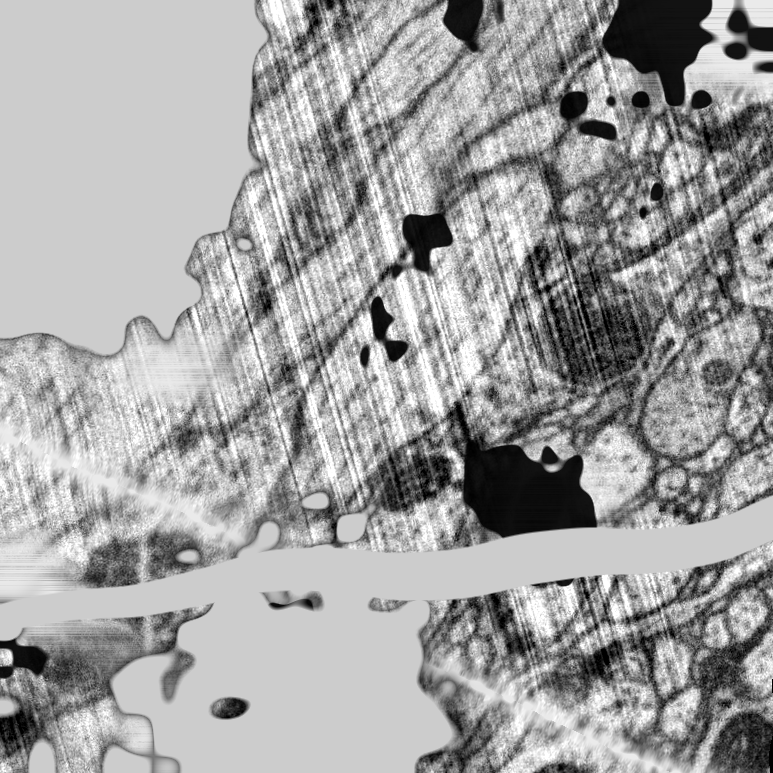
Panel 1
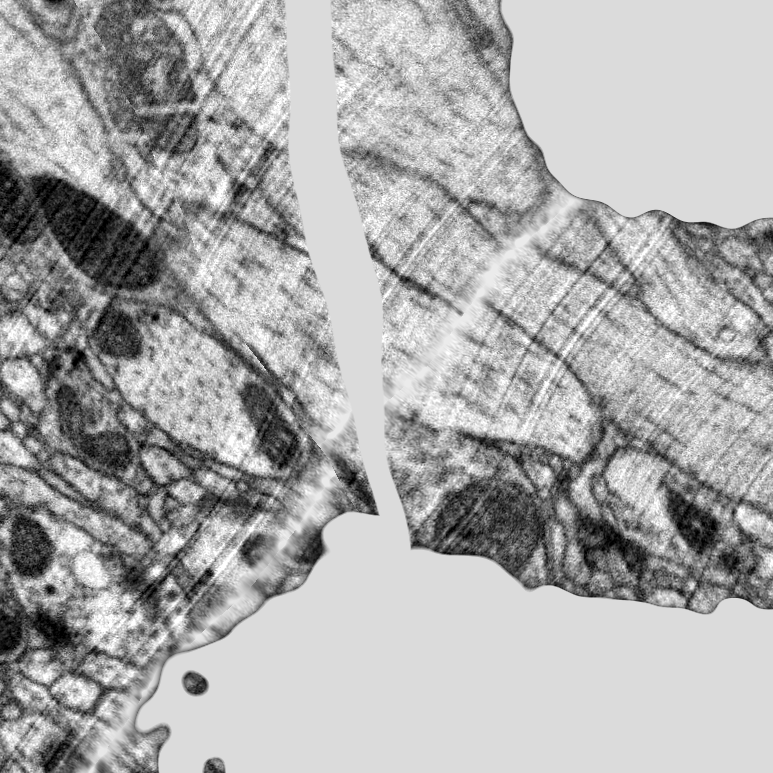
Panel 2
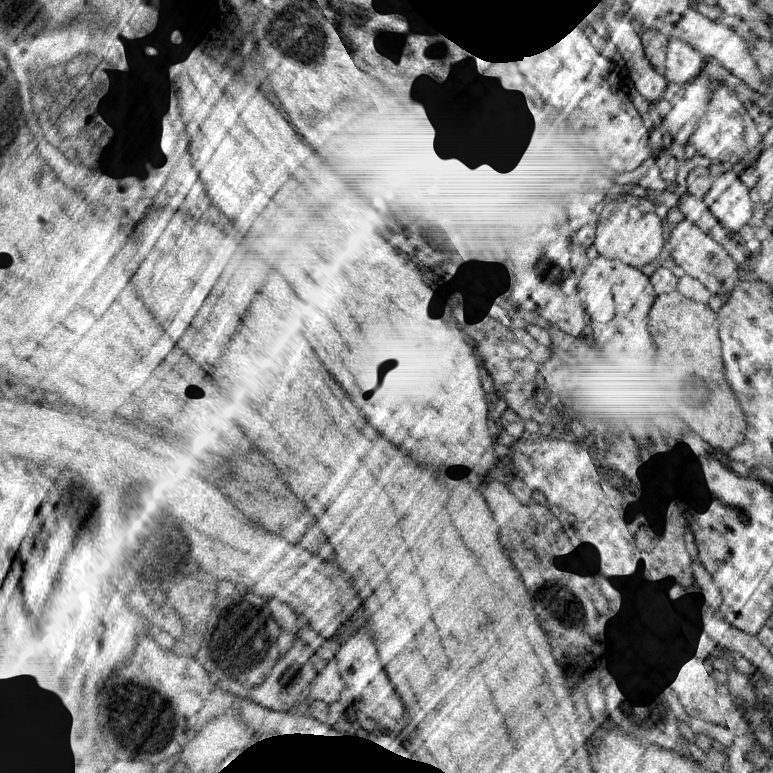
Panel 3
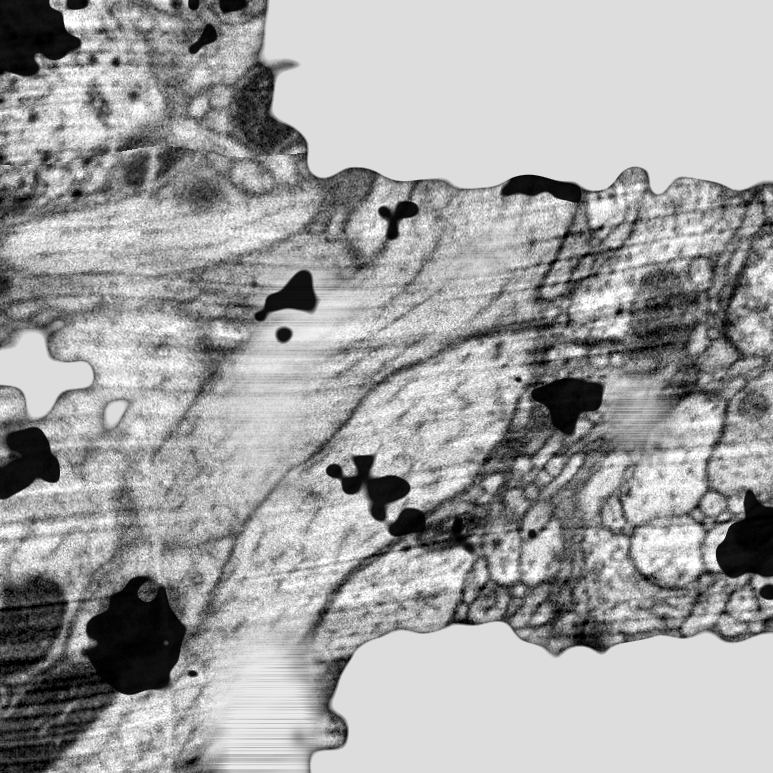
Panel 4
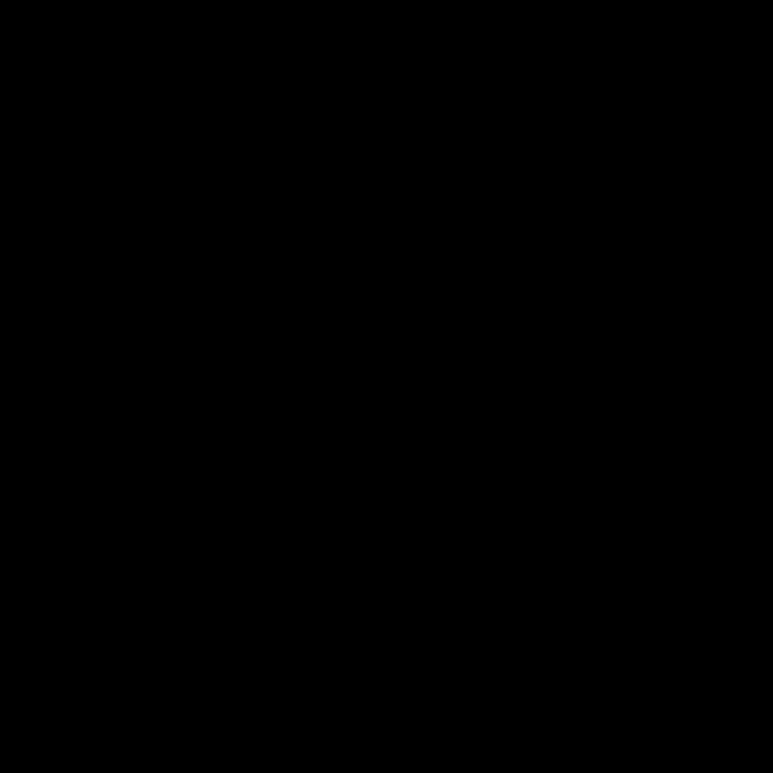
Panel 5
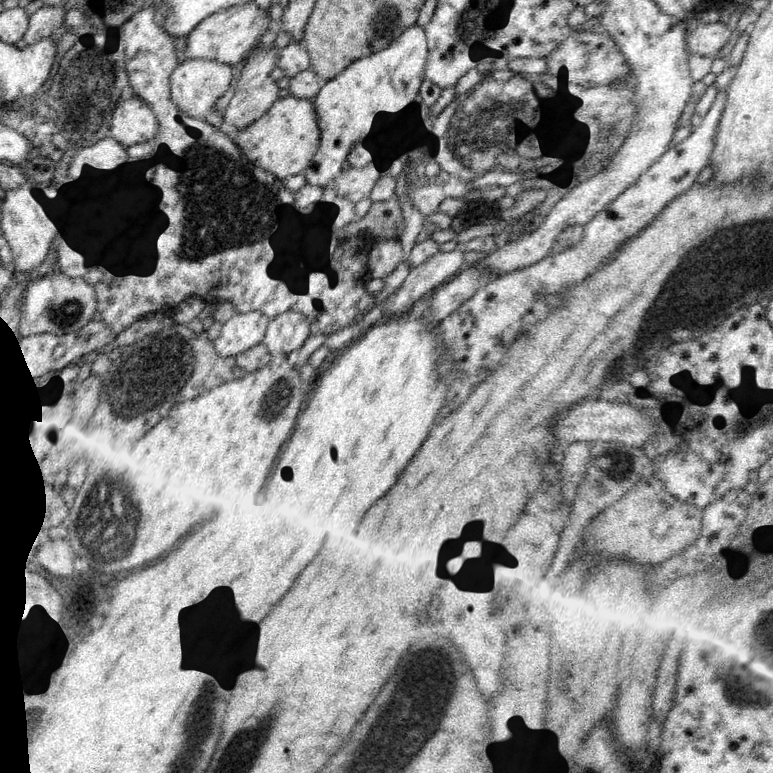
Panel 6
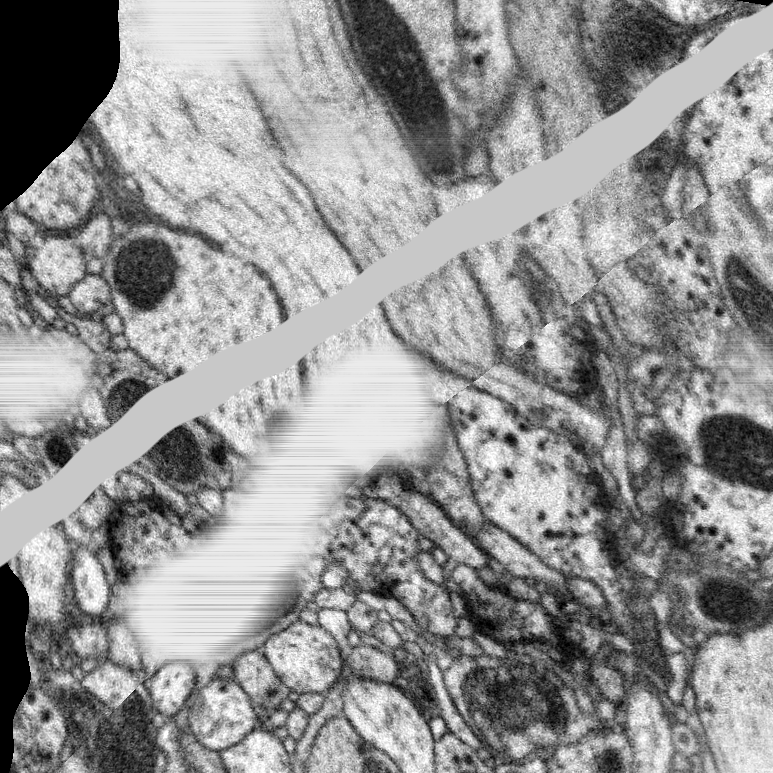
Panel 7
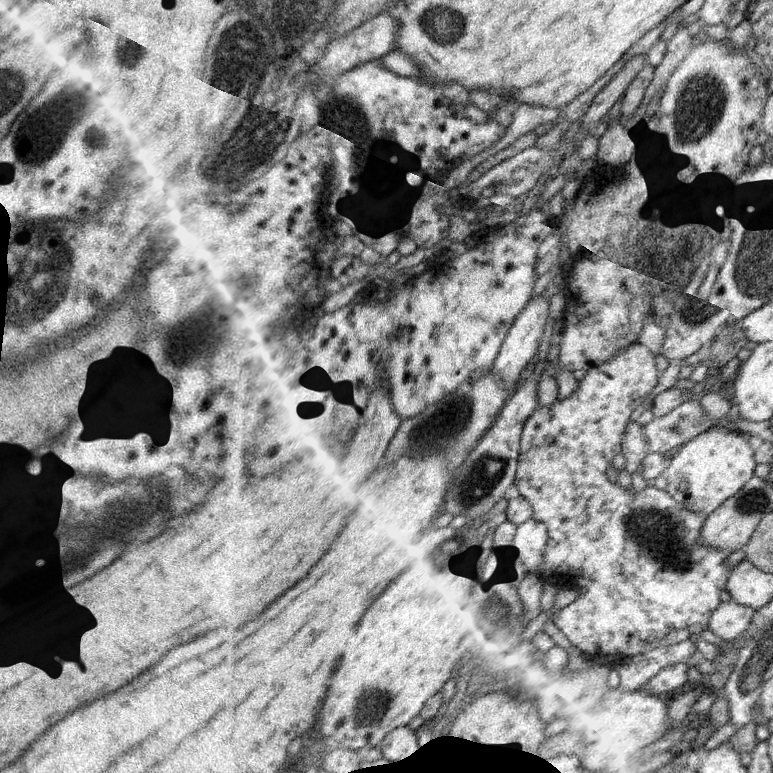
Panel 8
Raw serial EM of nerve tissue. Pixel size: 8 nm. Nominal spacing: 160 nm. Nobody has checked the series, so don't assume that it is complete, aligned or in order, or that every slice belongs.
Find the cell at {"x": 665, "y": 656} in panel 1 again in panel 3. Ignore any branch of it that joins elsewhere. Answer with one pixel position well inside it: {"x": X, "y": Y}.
{"x": 623, "y": 30}

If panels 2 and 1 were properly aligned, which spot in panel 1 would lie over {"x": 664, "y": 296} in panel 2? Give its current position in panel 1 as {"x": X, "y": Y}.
{"x": 367, "y": 123}

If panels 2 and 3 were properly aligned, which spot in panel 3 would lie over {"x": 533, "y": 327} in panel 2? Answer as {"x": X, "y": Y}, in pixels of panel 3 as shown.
{"x": 387, "y": 464}

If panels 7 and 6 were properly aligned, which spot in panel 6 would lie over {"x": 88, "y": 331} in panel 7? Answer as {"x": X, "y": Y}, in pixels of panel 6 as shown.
{"x": 56, "y": 466}

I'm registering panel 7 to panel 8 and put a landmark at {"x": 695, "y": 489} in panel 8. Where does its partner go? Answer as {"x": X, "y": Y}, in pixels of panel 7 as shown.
{"x": 295, "y": 636}

